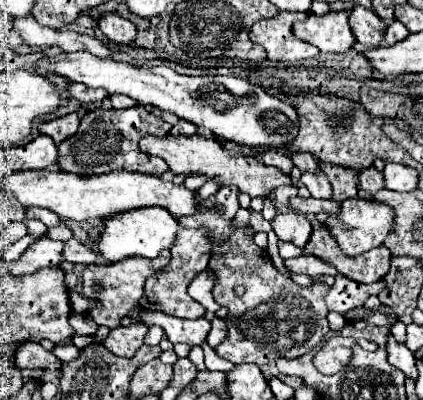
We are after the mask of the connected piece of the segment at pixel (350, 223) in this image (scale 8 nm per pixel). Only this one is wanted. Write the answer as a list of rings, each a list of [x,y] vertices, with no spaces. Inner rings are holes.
[[[345,199],[341,203],[341,211],[335,217],[329,217],[325,221],[325,225],[329,227],[331,235],[335,237],[335,241],[339,243],[339,247],[347,253],[347,255],[361,255],[373,247],[379,247],[383,243],[383,239],[387,237],[387,231],[391,231],[393,227],[393,209],[377,203],[377,201],[365,201],[365,199]]]

